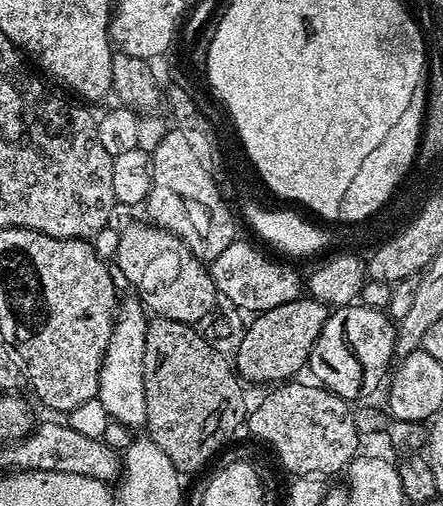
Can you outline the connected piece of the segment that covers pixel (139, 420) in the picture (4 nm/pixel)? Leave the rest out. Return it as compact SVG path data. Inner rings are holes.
M130 297L122 298L119 303L119 310L115 315L111 341L107 345L107 353L103 357L101 372L97 378L97 398L96 402L101 403L103 410L109 414L108 418L119 422L130 429L144 428L145 418L147 417L147 397L145 396L145 342L147 341L147 329L150 320L147 316L147 308L140 299Z

